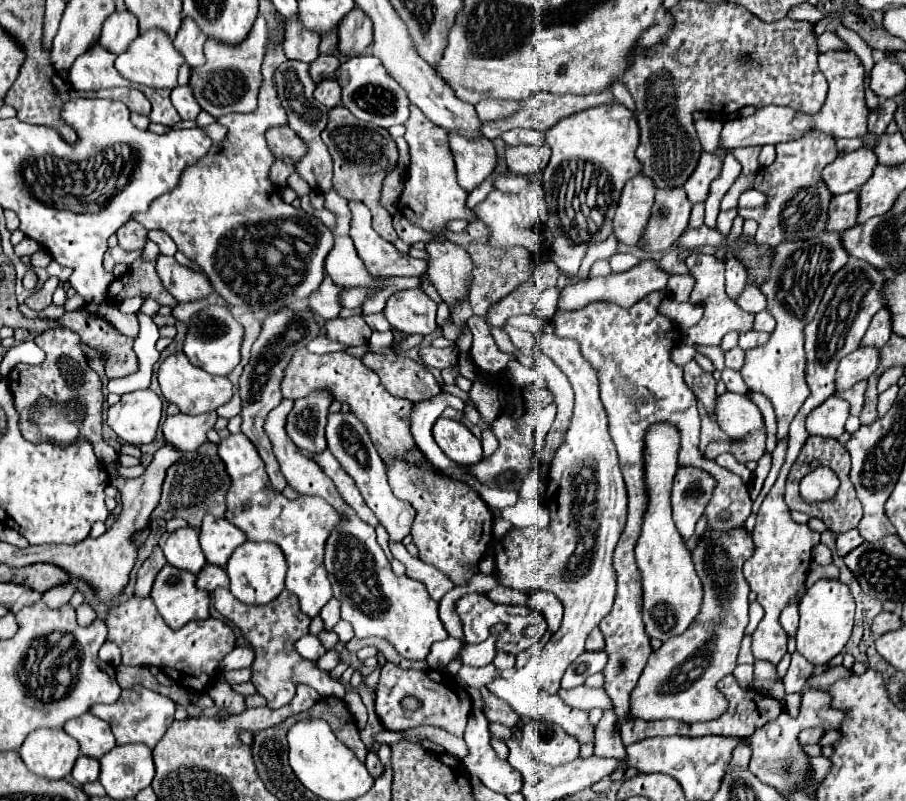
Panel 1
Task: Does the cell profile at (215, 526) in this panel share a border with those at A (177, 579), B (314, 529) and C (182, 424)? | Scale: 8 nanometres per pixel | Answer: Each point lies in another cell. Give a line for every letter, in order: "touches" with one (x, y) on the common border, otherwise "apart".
A: apart
B: touches (236, 526)
C: apart

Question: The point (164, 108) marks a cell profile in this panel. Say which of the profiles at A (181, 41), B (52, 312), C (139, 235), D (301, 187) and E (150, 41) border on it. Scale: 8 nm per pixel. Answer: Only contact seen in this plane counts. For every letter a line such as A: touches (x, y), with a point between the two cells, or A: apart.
A: apart
B: apart
C: apart
D: apart
E: touches (156, 88)

